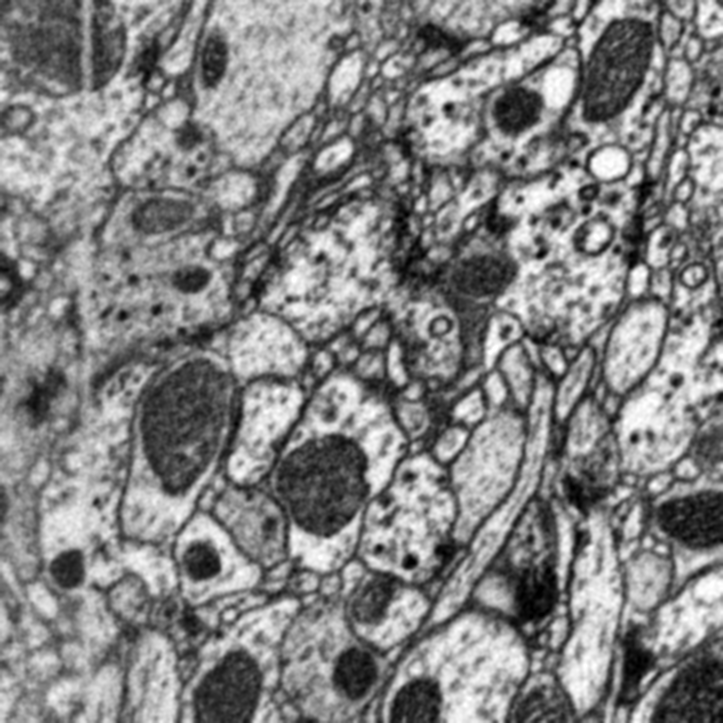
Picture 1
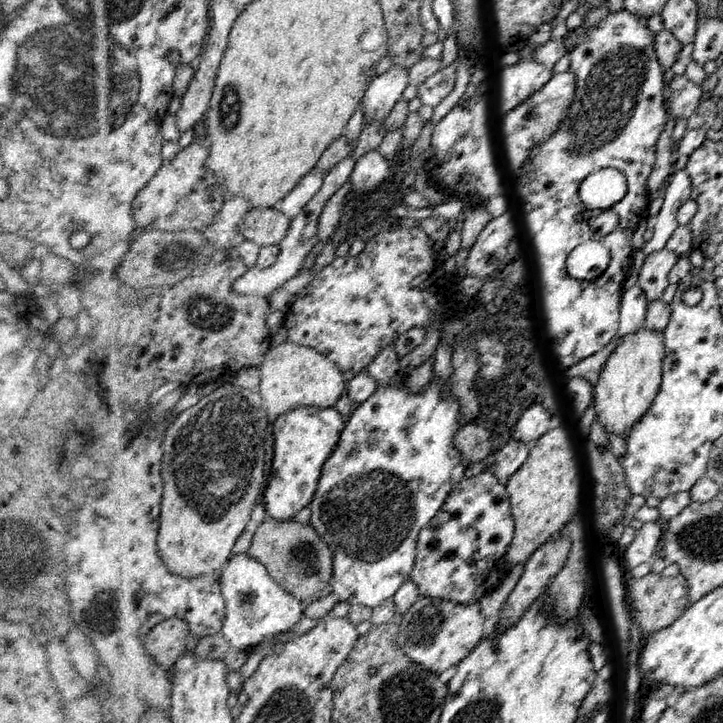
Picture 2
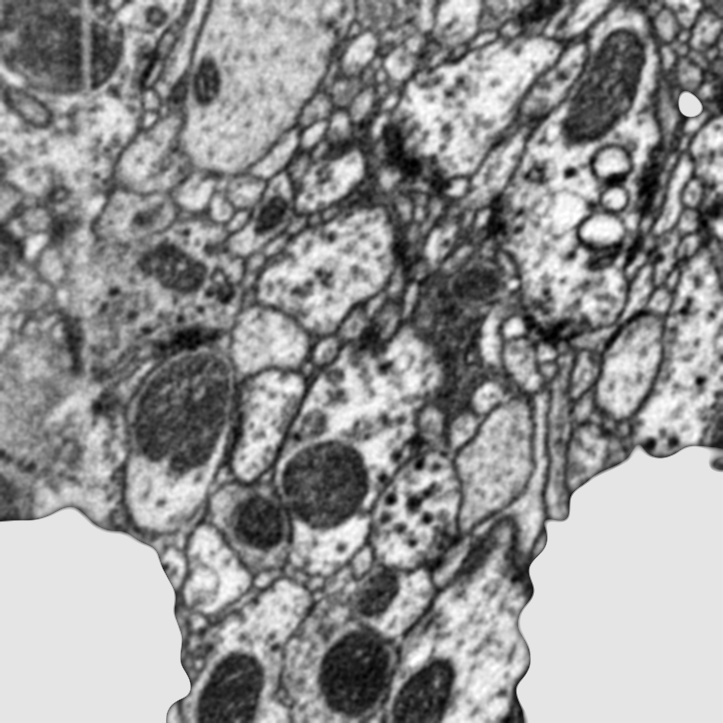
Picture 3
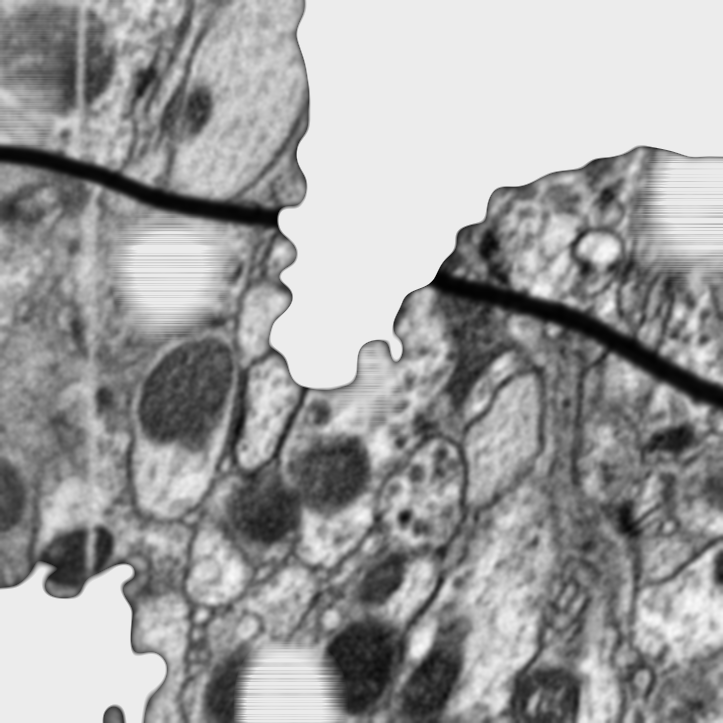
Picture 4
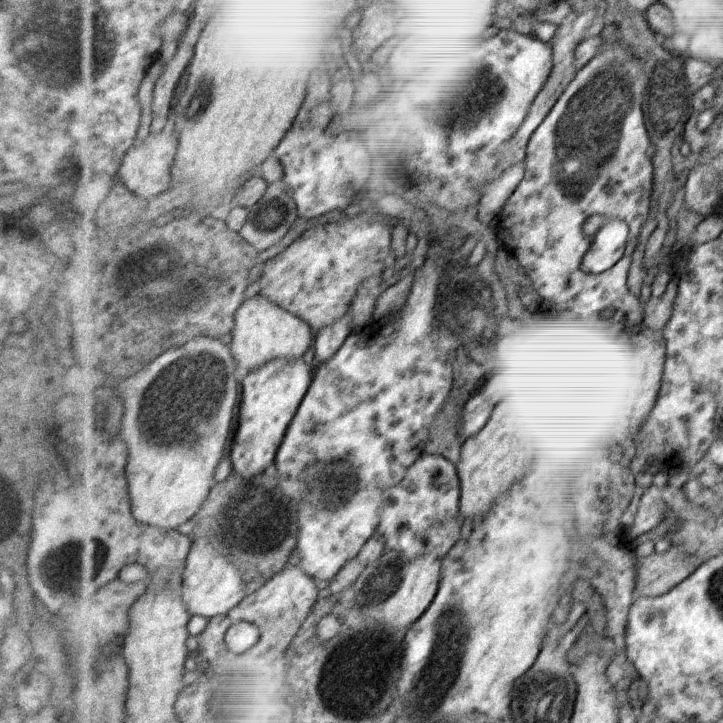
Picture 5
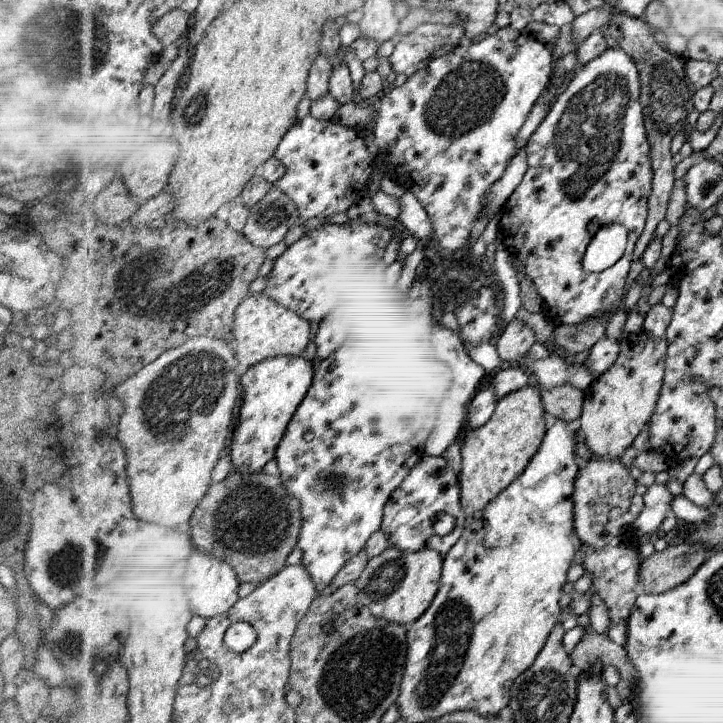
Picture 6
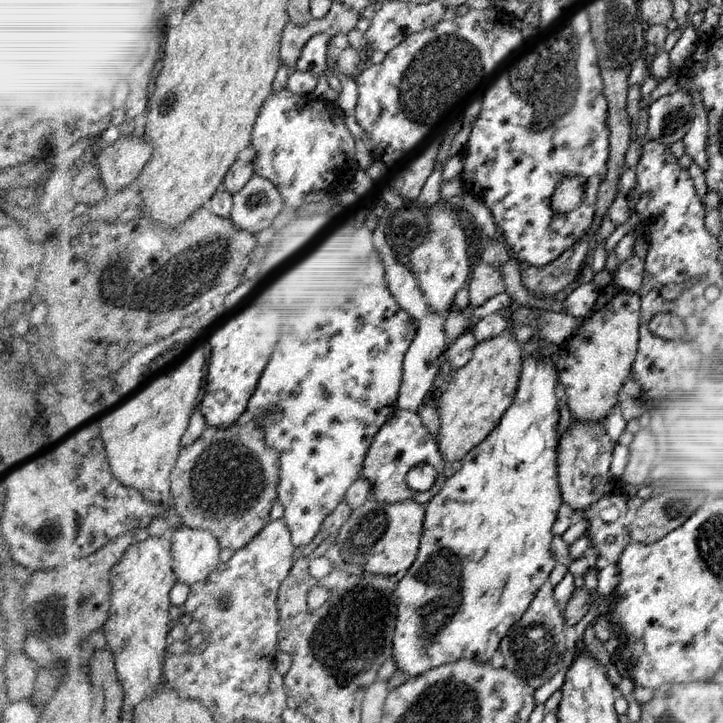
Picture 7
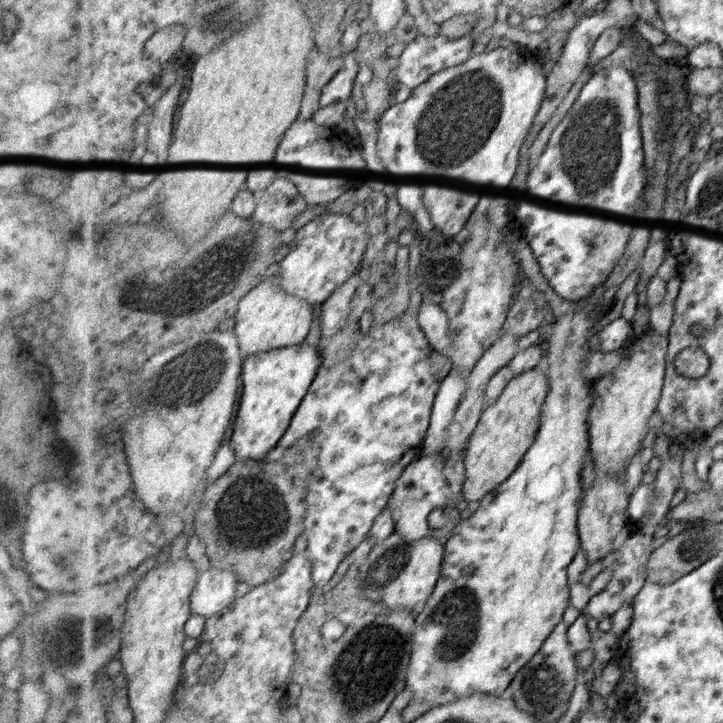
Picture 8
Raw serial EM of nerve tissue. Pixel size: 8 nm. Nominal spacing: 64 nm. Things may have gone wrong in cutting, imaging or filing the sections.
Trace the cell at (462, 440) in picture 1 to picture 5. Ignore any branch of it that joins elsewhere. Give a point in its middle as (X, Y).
(478, 410)

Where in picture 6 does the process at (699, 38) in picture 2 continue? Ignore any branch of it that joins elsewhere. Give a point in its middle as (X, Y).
(710, 46)

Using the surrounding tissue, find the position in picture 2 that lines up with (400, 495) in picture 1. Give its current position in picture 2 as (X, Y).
(451, 521)

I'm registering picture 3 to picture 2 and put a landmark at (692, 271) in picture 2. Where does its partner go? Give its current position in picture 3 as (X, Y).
(695, 250)

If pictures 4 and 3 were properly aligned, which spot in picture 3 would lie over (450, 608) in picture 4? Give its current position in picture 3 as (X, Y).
(448, 615)

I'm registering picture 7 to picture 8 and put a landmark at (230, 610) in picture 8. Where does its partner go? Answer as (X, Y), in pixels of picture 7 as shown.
(213, 579)

